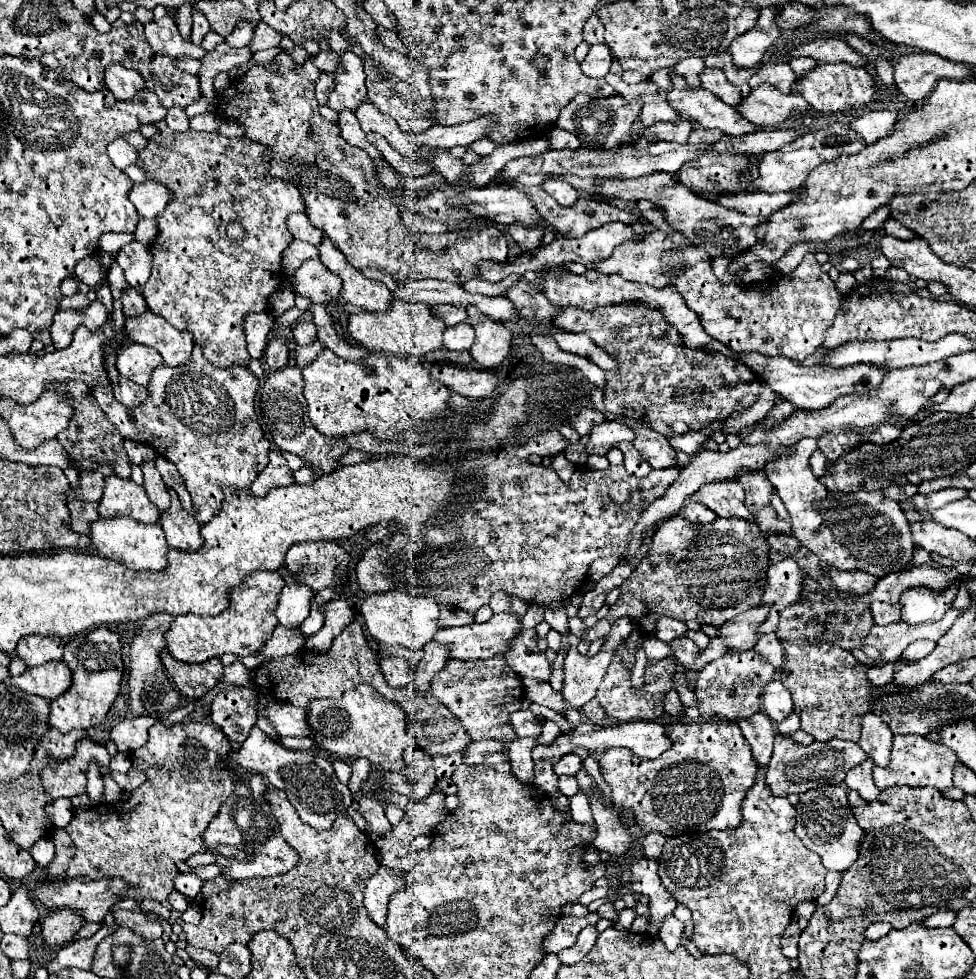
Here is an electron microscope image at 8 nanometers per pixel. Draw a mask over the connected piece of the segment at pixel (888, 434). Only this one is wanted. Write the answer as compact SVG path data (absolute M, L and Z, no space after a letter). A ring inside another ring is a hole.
M881 424L875 432L869 434L869 440L873 444L889 444L891 440L899 438L899 432L901 432L901 428L895 424Z

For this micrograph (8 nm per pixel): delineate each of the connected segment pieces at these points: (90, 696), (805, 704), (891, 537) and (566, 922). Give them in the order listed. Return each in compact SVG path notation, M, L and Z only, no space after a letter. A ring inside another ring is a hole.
M97 628L93 632L73 636L65 646L63 660L73 672L73 684L67 692L51 702L49 724L63 734L81 728L89 730L107 716L111 704L119 694L121 678L125 672L125 664L121 658L121 638L109 628Z
M782 641L782 645L785 659L781 668L781 680L793 696L795 714L801 718L801 730L821 742L827 742L831 738L857 742L861 728L859 720L871 710L869 692L873 686L867 680L869 668L859 664L851 652L835 644L800 648ZM819 706L821 712L817 712Z
M803 438L795 444L793 456L783 456L767 464L765 474L783 500L795 538L821 560L843 572L863 570L875 578L887 572L905 570L911 562L915 544L909 522L893 500L887 500L881 490L875 492L827 492L819 478L811 472L809 454L817 450L817 440Z
M596 913L584 917L562 916L557 920L555 928L547 936L549 942L543 942L543 952L561 952L563 948L571 948L579 936L579 932L587 926L596 925L600 920Z

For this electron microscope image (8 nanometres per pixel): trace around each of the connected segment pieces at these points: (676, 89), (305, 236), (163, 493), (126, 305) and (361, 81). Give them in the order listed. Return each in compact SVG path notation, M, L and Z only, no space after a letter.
M673 74L673 90L667 94L667 102L685 118L695 120L703 128L719 128L729 136L743 136L761 126L743 120L743 116L723 100L719 100L709 90L691 90L687 88L685 80Z
M291 214L289 220L287 220L287 224L289 224L289 232L293 234L293 238L303 240L303 242L309 242L313 246L319 246L321 244L323 232L309 222L307 214Z
M147 460L141 464L141 470L145 474L145 490L147 490L147 496L149 500L159 508L159 510L165 510L169 506L169 492L167 492L167 486L163 484L163 478L159 476L157 468L155 468L155 462L153 460Z
M127 286L121 292L121 306L123 306L123 314L125 316L139 316L139 314L149 310L145 300L143 300L143 296L135 288L131 288L131 286Z
M345 52L341 68L335 72L335 90L329 92L329 108L335 112L355 112L365 102L365 72L363 72L363 60L353 54Z

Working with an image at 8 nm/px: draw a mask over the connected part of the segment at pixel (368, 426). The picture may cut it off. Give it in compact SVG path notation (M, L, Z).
M325 348L307 368L303 368L303 378L309 418L313 420L313 426L329 438L341 438L365 430L375 436L375 424L383 426L383 422L387 424L389 420L397 422L395 428L399 434L405 428L421 430L449 410L445 402L451 396L451 390L429 380L427 370L417 358L371 352L367 360L355 364Z

